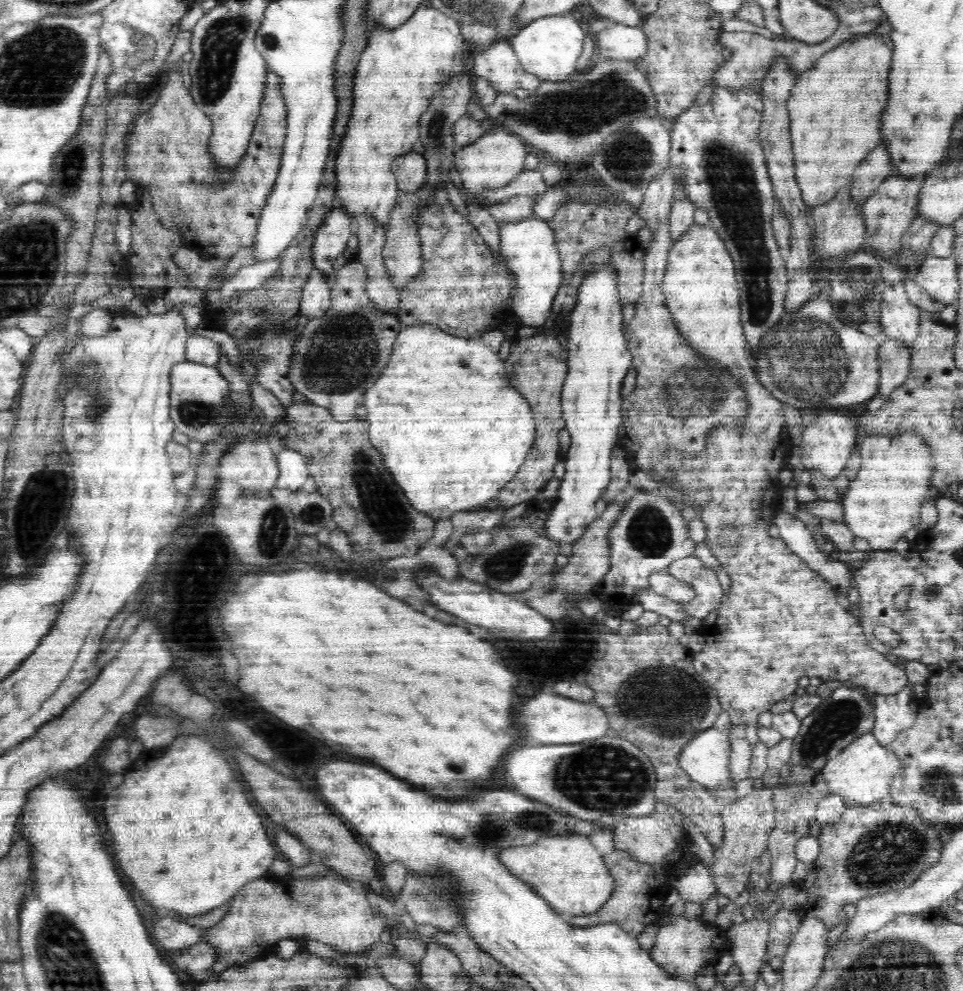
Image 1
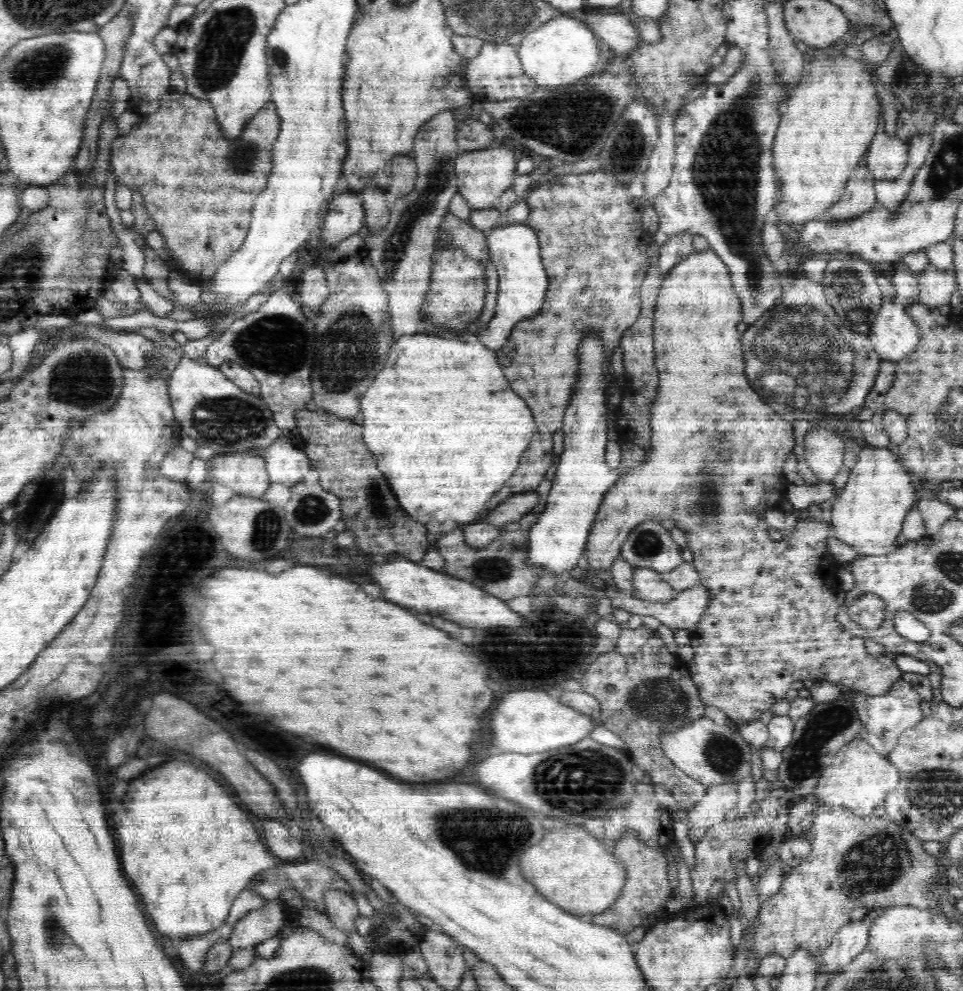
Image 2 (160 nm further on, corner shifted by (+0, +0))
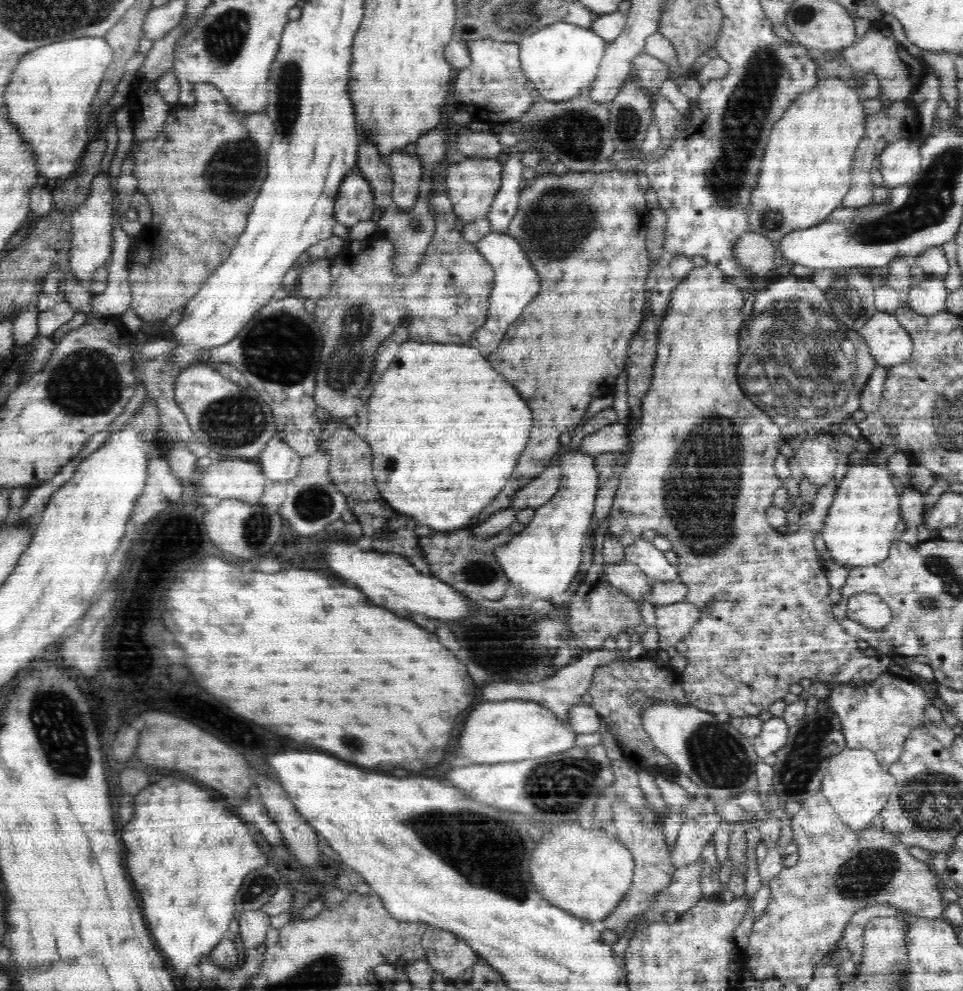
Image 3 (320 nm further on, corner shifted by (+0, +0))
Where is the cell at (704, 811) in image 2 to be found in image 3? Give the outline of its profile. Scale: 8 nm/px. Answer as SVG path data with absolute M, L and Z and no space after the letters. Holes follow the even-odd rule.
M716 812L708 815L698 815L692 820L682 823L676 839L676 845L670 852L672 868L694 865L701 858L705 846L712 843L712 834L718 830L722 818Z

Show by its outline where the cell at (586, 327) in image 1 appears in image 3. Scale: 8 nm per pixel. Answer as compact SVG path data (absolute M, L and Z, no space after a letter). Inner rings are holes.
M571 450L560 459L562 480L553 497L535 509L530 523L512 537L510 542L494 549L494 558L505 574L510 587L529 598L546 598L551 603L570 591L583 555L583 542L594 514L594 500L599 482L595 456Z

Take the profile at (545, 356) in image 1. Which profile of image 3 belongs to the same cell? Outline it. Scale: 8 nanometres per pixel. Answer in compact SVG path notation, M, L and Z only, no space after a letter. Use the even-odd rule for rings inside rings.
M569 171L562 176L548 173L536 176L530 182L526 182L520 191L519 205L517 206L514 218L509 222L505 233L518 241L522 250L526 253L530 266L538 272L540 276L540 294L530 302L530 306L524 310L524 314L508 328L504 340L492 354L488 356L492 368L496 372L500 372L512 386L516 386L516 390L520 392L520 396L528 402L530 410L532 411L534 422L532 425L532 432L528 440L528 445L522 452L522 458L518 460L518 464L514 472L510 475L510 480L504 486L504 490L498 494L498 498L480 512L478 522L486 521L493 514L499 513L502 510L512 507L514 502L514 494L520 492L530 481L534 480L551 462L558 449L561 448L560 436L569 430L572 430L578 424L582 424L590 404L596 398L606 398L614 392L615 382L621 372L626 368L626 356L628 356L628 349L631 346L633 337L637 334L642 320L642 306L644 306L644 294L646 294L646 280L648 280L648 252L646 252L647 244L647 222L649 221L648 204L646 203L645 193L642 191L636 176L632 172L613 172L603 171L594 174L594 172L577 173Z

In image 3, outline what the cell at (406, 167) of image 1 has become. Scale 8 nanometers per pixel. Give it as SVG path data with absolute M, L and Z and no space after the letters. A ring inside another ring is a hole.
M393 150L387 157L393 188L390 196L393 204L408 212L418 198L423 168L418 155L404 150Z

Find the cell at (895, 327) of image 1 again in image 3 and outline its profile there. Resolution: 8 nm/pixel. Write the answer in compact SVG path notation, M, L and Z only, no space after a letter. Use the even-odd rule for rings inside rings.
M876 312L859 334L865 339L877 367L889 369L906 362L914 349L910 335L896 321L896 316L886 312Z

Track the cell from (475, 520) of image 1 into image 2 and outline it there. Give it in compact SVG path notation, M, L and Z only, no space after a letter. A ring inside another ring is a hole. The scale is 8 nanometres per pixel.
M526 491L510 496L500 503L494 510L484 512L481 519L494 526L507 525L530 513L540 502L540 496L536 491Z

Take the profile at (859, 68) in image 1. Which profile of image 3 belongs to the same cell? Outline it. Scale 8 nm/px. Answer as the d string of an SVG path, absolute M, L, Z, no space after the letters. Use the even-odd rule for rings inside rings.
M826 78L826 80L822 80L822 82L818 81L817 85L812 88L810 92L800 94L794 104L792 104L792 107L784 113L784 116L774 125L774 128L772 128L769 134L767 147L762 159L760 176L756 177L756 184L751 192L751 209L747 212L747 232L761 234L768 240L778 242L785 234L816 226L816 224L823 221L835 208L842 207L844 197L848 190L850 190L852 184L850 174L852 174L852 162L854 162L855 150L860 139L865 135L866 120L869 116L864 113L864 100L858 96L857 92L857 88L850 88L841 78Z

